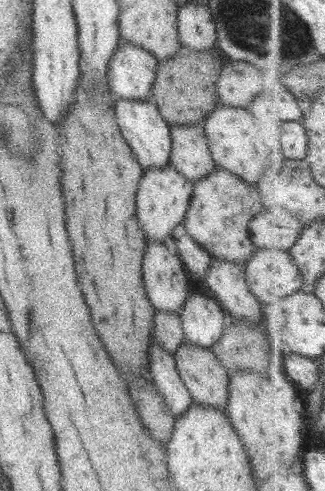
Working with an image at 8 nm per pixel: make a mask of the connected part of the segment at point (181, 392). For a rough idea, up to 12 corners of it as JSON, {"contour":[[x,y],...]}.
{"contour":[[154,336],[148,346],[153,384],[174,419],[192,404],[173,355]]}

